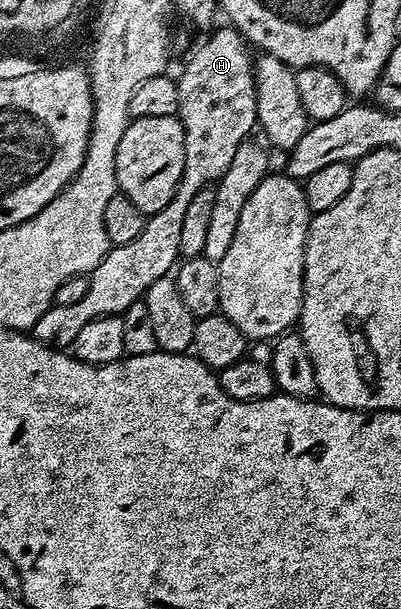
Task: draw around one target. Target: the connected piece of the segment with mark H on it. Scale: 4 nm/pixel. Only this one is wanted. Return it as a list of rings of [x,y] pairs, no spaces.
[[[223,24],[220,30],[214,30],[177,74],[177,117],[185,132],[185,168],[177,192],[173,192],[173,200],[169,200],[161,212],[148,217],[145,228],[141,228],[141,236],[137,236],[133,244],[108,249],[101,264],[91,270],[89,292],[85,292],[77,304],[52,304],[41,315],[33,327],[33,337],[43,346],[69,348],[89,320],[110,314],[122,316],[125,308],[140,301],[156,280],[168,277],[176,269],[189,204],[201,188],[218,183],[219,178],[225,176],[229,164],[233,164],[233,156],[237,156],[237,148],[252,137],[251,129],[256,129],[259,121],[252,51],[247,39],[234,26]]]

